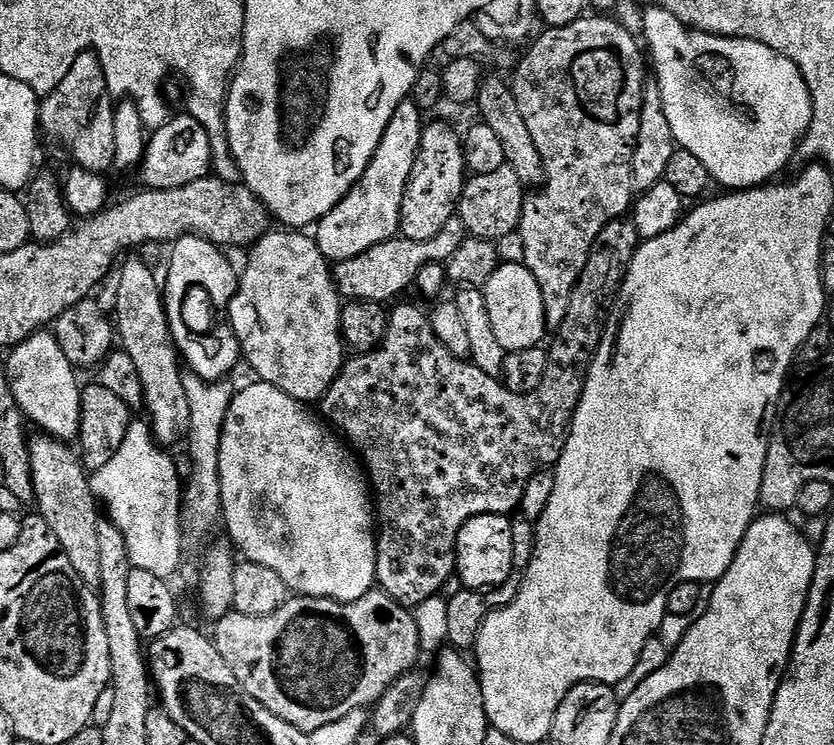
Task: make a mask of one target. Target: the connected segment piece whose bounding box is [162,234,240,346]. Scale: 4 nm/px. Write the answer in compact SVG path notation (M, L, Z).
M185 234L173 243L172 254L168 264L166 278L164 276L163 303L168 318L171 339L182 346L189 338L189 332L184 328L184 302L188 289L202 288L209 296L211 302L220 310L225 309L240 289L240 274L232 266L227 254L221 247L195 234Z

